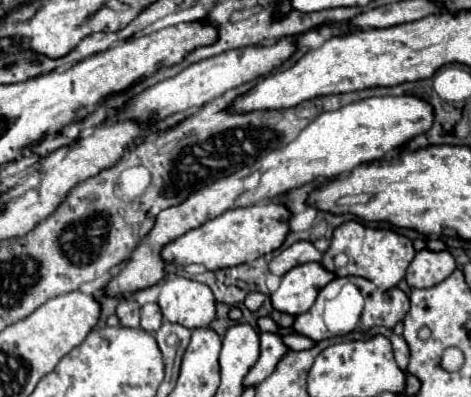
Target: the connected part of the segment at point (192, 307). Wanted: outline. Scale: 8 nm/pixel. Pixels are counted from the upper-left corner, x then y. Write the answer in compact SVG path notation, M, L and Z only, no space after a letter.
M177 274L163 280L157 304L165 320L189 330L205 328L215 318L215 298L211 288Z

